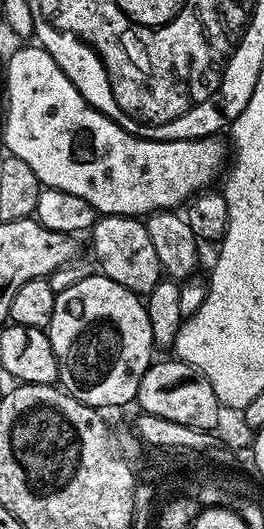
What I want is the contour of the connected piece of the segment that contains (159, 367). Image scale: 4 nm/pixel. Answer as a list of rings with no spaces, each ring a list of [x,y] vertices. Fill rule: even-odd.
[[[179,359],[153,362],[145,371],[137,390],[136,403],[143,413],[170,420],[203,432],[213,432],[221,403],[197,369]],[[160,361],[160,362],[159,362]]]

